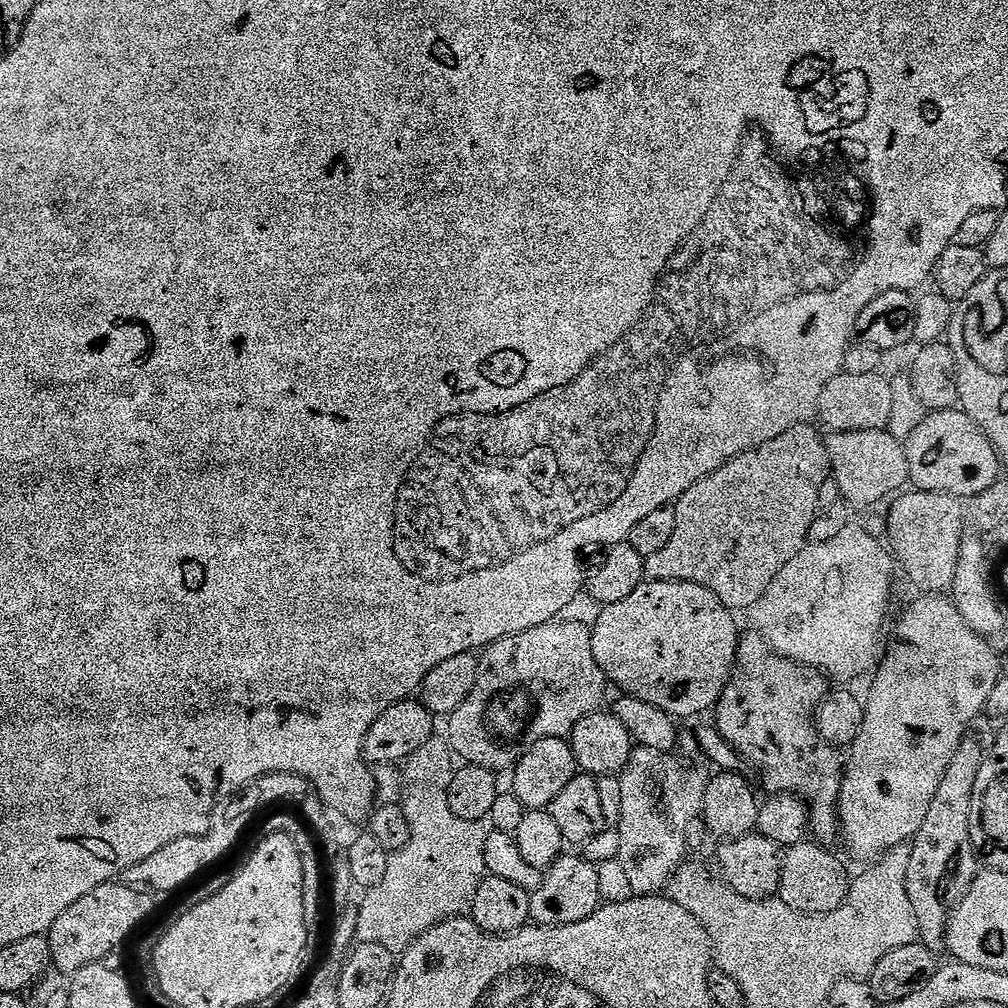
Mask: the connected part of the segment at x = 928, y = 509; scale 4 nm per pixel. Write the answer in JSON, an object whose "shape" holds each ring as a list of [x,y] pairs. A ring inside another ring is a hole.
{"shape":[[[908,490],[897,495],[891,504],[887,543],[899,571],[901,568],[908,575],[917,593],[947,593],[954,582],[954,569],[958,567],[958,549],[966,535],[963,503],[950,494]]]}

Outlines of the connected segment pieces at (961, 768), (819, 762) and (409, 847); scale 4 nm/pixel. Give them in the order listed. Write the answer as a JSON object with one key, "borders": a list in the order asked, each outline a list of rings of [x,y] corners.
{"borders":[[[[969,731],[968,735],[962,738],[958,750],[954,750],[954,758],[950,758],[950,766],[946,766],[946,774],[942,778],[942,783],[938,785],[938,794],[934,794],[930,802],[926,822],[922,822],[915,840],[910,844],[912,853],[910,870],[906,870],[906,894],[910,894],[910,906],[914,906],[919,943],[933,950],[945,947],[948,939],[948,923],[952,920],[952,913],[962,902],[962,898],[966,898],[970,886],[978,875],[976,848],[972,845],[972,820],[974,824],[972,803],[974,802],[974,782],[978,782],[978,770],[982,770],[982,762],[988,753],[990,736],[976,731]]],[[[752,630],[750,634],[741,635],[740,645],[736,651],[736,666],[732,670],[732,676],[728,680],[726,690],[722,694],[722,698],[716,703],[714,709],[714,727],[722,734],[722,738],[726,738],[726,742],[730,742],[730,746],[734,746],[734,750],[738,750],[740,755],[744,757],[747,767],[753,768],[754,771],[760,775],[759,787],[765,788],[765,793],[768,794],[791,794],[792,796],[799,796],[808,806],[808,827],[811,835],[817,841],[829,842],[841,835],[840,830],[840,791],[842,790],[842,782],[844,781],[845,765],[842,763],[842,756],[837,749],[833,748],[831,744],[827,744],[824,739],[818,734],[816,729],[816,712],[820,708],[820,704],[826,699],[830,691],[829,677],[820,672],[816,668],[808,668],[805,664],[794,662],[790,658],[786,658],[782,654],[778,654],[768,645],[766,637],[761,636],[759,632]]],[[[433,738],[421,746],[418,750],[414,750],[414,754],[409,756],[402,764],[402,807],[406,814],[406,822],[410,824],[410,842],[406,842],[406,846],[401,852],[391,853],[388,865],[384,871],[384,876],[378,882],[378,886],[367,889],[363,893],[364,901],[361,902],[360,908],[356,912],[356,940],[362,944],[370,942],[378,942],[378,946],[386,946],[394,954],[403,954],[405,950],[414,943],[419,936],[426,934],[434,926],[438,926],[444,920],[451,920],[459,917],[461,914],[467,913],[472,906],[474,894],[478,894],[478,886],[482,886],[486,875],[486,854],[484,853],[484,837],[485,829],[475,820],[463,820],[458,818],[458,814],[454,814],[448,805],[448,791],[450,790],[450,782],[454,771],[454,753],[443,739]]]]}

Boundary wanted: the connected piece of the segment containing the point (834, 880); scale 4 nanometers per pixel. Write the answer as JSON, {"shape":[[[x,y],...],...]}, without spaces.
{"shape":[[[820,842],[795,844],[783,853],[782,874],[780,875],[780,891],[778,898],[790,906],[790,910],[798,910],[802,914],[821,916],[838,910],[848,900],[850,875],[844,864],[832,852],[827,852]]]}

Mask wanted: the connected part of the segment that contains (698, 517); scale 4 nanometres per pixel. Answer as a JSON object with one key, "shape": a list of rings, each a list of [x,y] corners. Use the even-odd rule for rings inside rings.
{"shape":[[[812,424],[794,426],[790,430],[786,430],[786,434],[778,434],[778,438],[757,448],[752,448],[748,452],[738,454],[738,458],[723,464],[721,468],[714,470],[714,474],[706,474],[706,478],[694,482],[694,486],[690,486],[690,490],[686,490],[686,494],[682,494],[674,505],[678,522],[674,526],[674,535],[670,538],[670,546],[664,547],[660,553],[649,556],[644,561],[645,581],[697,584],[713,592],[730,610],[737,610],[736,608],[750,610],[754,607],[762,598],[762,594],[766,594],[766,590],[770,590],[770,582],[774,582],[774,578],[778,578],[778,574],[782,574],[782,570],[786,570],[786,562],[798,558],[800,551],[808,547],[810,526],[814,522],[816,513],[821,509],[818,502],[818,490],[822,490],[822,482],[826,482],[833,475],[831,460],[824,445],[825,437],[821,433],[816,433],[814,429]]]}

